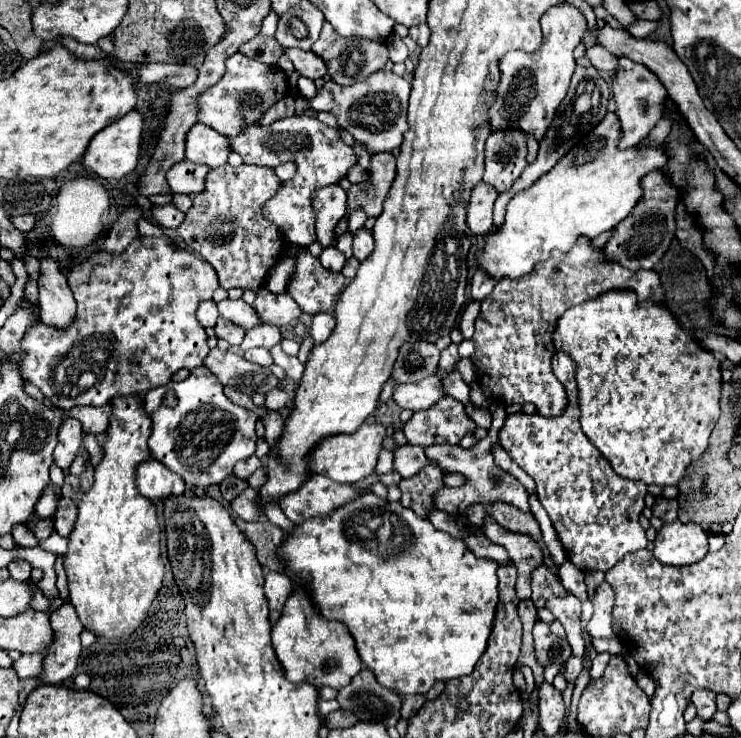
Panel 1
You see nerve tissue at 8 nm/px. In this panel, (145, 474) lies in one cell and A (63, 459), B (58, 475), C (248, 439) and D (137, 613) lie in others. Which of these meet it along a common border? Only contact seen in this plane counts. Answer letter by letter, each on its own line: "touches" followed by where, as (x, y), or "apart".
A: apart
B: apart
C: touches (173, 472)
D: touches (137, 485)

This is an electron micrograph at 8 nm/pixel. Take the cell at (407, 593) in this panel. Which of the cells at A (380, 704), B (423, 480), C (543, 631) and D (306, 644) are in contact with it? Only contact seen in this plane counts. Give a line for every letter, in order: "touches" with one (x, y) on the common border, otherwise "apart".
A: touches (380, 683)
B: touches (412, 510)
C: apart
D: touches (333, 619)

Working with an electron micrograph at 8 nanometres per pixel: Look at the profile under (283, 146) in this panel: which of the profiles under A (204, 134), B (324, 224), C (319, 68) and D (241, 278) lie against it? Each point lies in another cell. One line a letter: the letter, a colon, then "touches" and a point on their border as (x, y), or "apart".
A: touches (228, 143)
B: touches (313, 207)
C: apart
D: touches (268, 218)

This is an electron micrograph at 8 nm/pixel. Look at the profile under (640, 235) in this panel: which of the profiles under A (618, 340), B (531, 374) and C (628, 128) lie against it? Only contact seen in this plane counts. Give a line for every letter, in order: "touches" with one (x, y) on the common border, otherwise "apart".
A: apart
B: touches (622, 265)
C: apart

